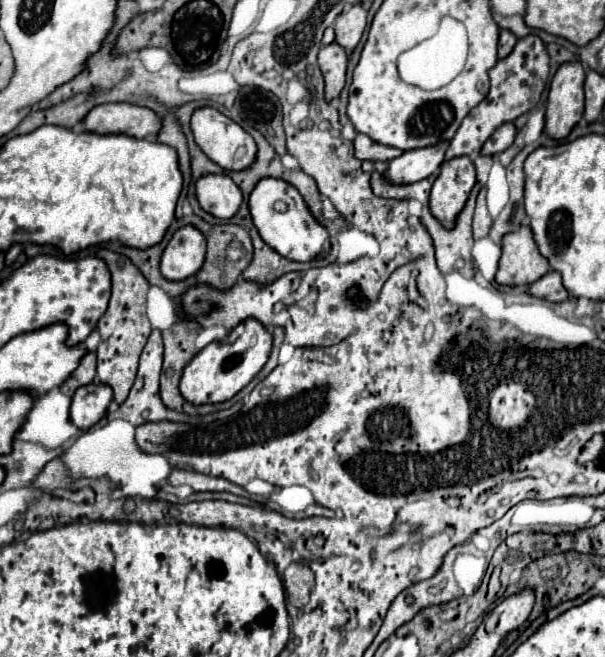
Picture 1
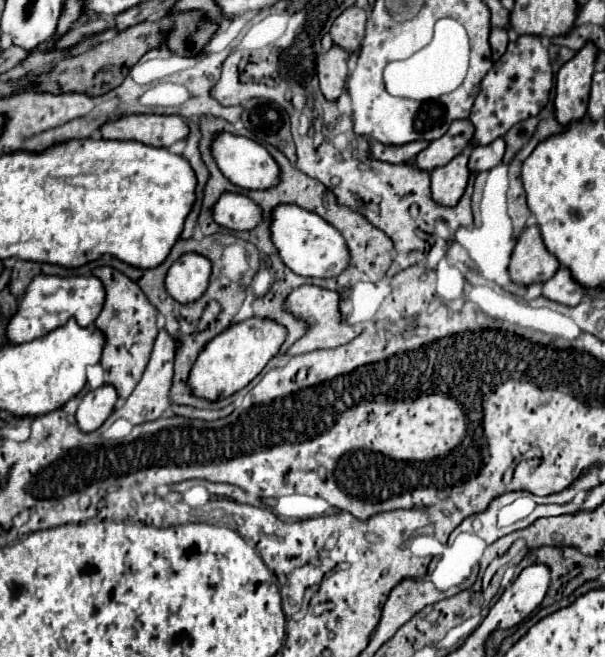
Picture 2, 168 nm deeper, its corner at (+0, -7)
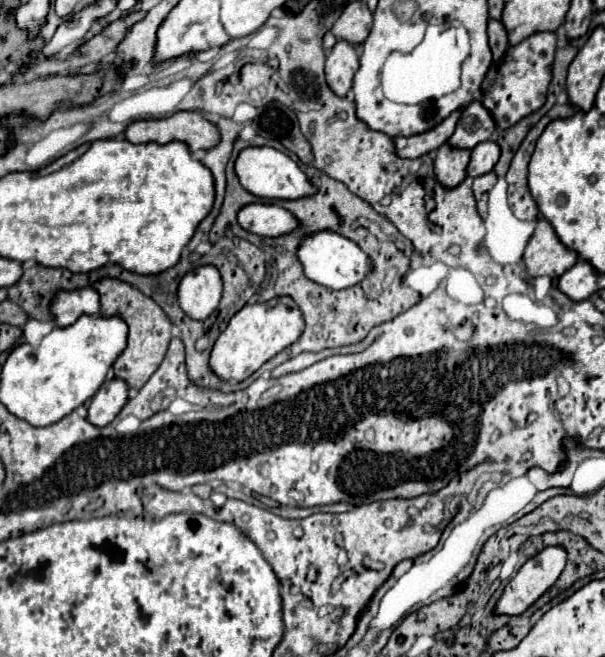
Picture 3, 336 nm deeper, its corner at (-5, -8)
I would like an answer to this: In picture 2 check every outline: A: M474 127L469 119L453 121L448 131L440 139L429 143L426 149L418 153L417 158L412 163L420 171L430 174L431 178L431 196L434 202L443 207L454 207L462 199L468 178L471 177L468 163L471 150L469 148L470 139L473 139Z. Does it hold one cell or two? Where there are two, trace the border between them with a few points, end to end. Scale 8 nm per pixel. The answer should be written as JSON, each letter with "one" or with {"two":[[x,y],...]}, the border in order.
{"A":{"two":[[468,148],[465,148],[441,166],[436,166],[429,173]]}}

